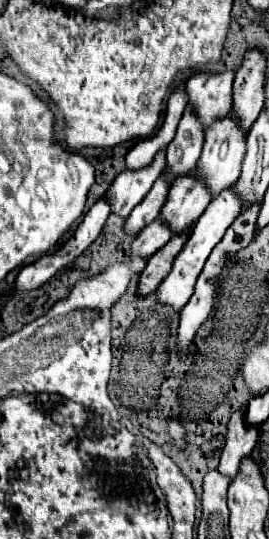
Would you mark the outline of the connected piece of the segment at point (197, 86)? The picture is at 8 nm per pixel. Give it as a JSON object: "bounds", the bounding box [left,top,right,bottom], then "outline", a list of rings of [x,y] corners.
{"bounds":[188,69,234,127],"outline":[[[226,69],[222,73],[194,73],[188,83],[188,99],[190,105],[200,115],[202,123],[210,127],[218,117],[224,117],[232,107],[232,83],[234,71]]]}

